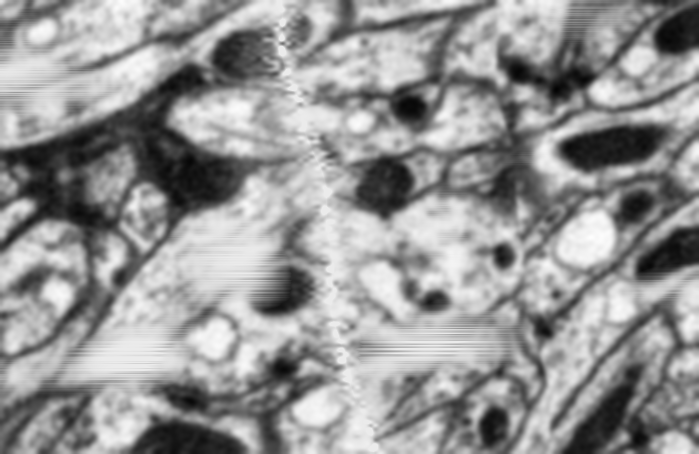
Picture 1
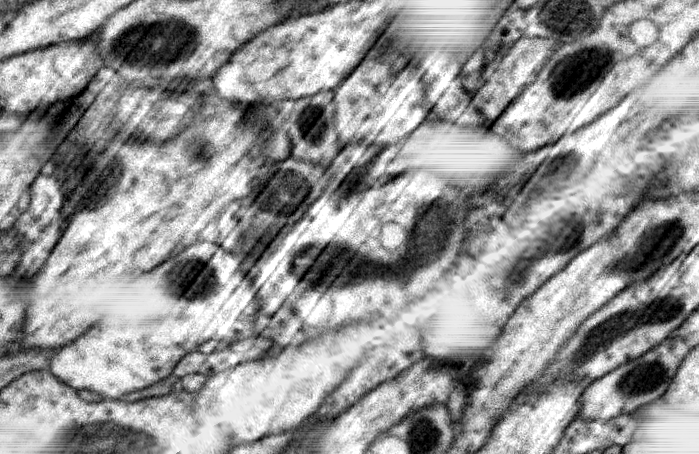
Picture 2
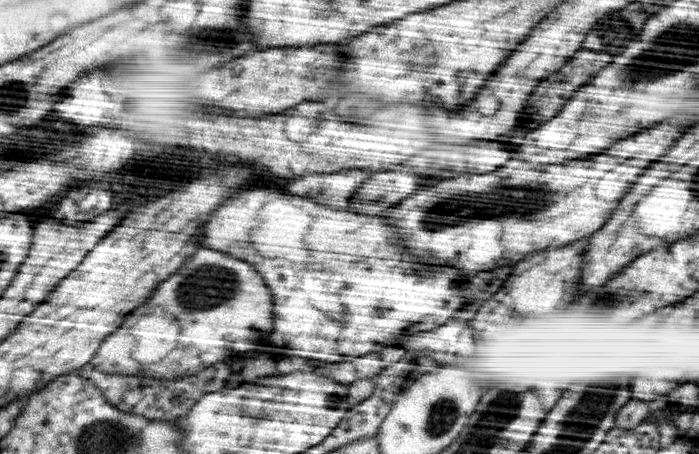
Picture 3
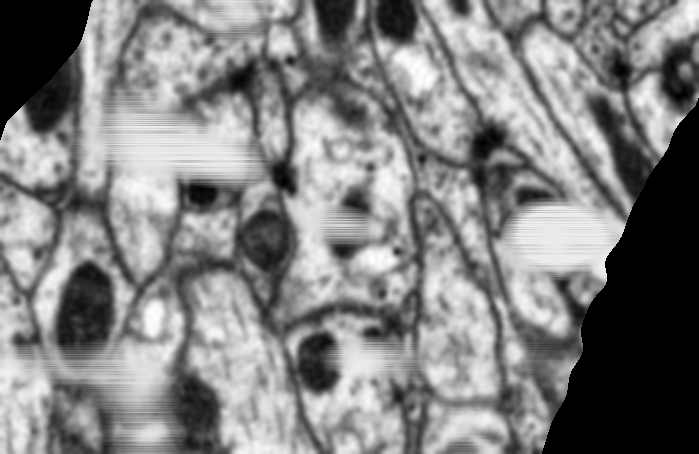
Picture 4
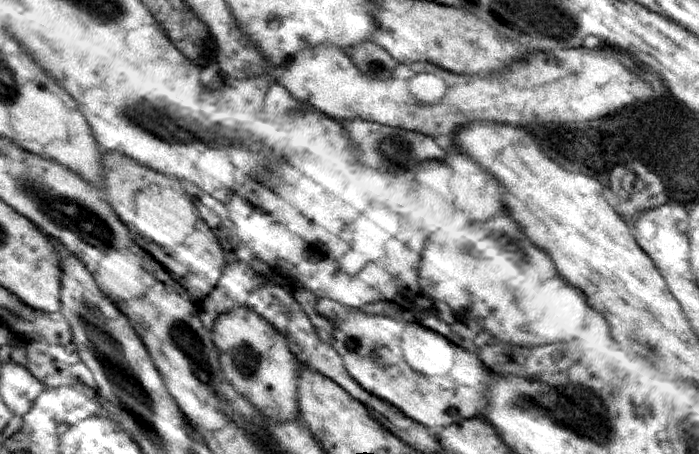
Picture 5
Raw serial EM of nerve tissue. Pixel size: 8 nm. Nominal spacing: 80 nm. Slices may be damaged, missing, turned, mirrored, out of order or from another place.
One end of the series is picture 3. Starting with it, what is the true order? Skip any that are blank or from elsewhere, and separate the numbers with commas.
3, 5, 1, 4, 2

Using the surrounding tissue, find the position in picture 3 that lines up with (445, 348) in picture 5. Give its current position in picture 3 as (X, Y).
(243, 394)

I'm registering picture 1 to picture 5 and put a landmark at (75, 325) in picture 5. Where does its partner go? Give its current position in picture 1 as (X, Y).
(662, 359)

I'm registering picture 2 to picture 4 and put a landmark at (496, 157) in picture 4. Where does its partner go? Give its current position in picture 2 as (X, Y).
(450, 374)

